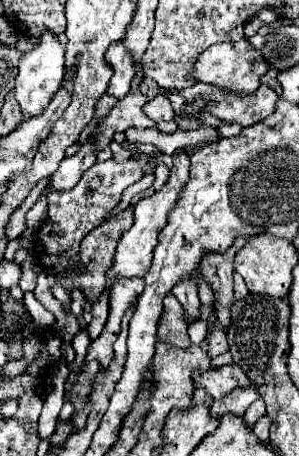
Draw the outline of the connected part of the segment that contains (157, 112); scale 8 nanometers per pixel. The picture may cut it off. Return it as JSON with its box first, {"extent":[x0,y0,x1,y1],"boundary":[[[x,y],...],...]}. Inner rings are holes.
{"extent":[144,94,174,122],"boundary":[[[158,94],[158,96],[152,98],[150,102],[146,102],[146,104],[144,104],[144,112],[146,112],[146,116],[150,116],[152,120],[166,120],[166,122],[168,122],[168,120],[174,118],[174,110],[172,110],[168,98],[162,96],[162,94]]]}

